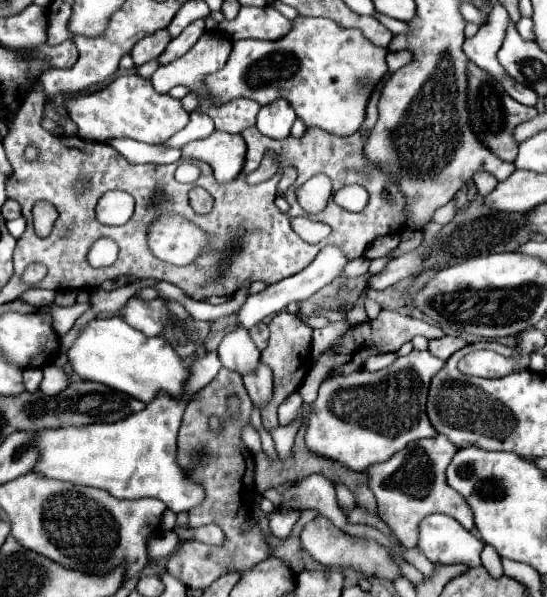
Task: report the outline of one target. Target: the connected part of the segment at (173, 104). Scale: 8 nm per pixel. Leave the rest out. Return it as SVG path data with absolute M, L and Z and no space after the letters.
M123 74L109 86L91 94L73 94L65 98L69 118L79 128L79 138L89 142L105 142L109 138L133 138L145 144L163 144L181 128L187 126L189 114L181 102L169 94L155 92L149 78L139 74Z

